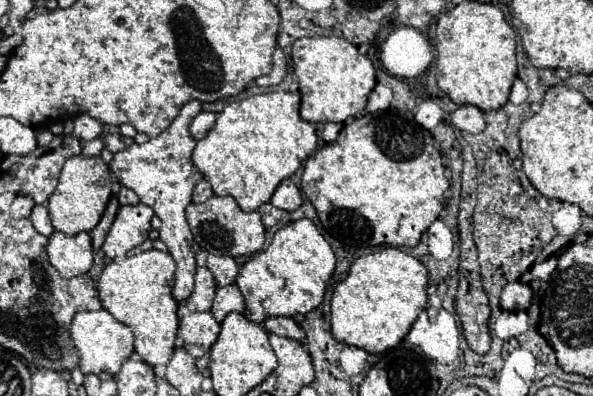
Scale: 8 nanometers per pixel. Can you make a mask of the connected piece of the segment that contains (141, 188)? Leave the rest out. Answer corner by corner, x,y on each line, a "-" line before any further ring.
190,100
178,114
176,120
156,138
144,142
144,144
130,144
128,148
114,154
114,160
110,164
112,172
120,178
120,182
134,190
142,204
154,208
156,216
162,220
160,226
160,240
168,246
168,252
176,260
176,278
172,294
178,302
184,302
194,288
194,274
196,274
196,256
192,250
192,232
186,222
184,210
192,200
192,190
202,178
196,164
192,164
192,150
196,146
196,140
190,136
188,126
192,118
200,112
200,102

